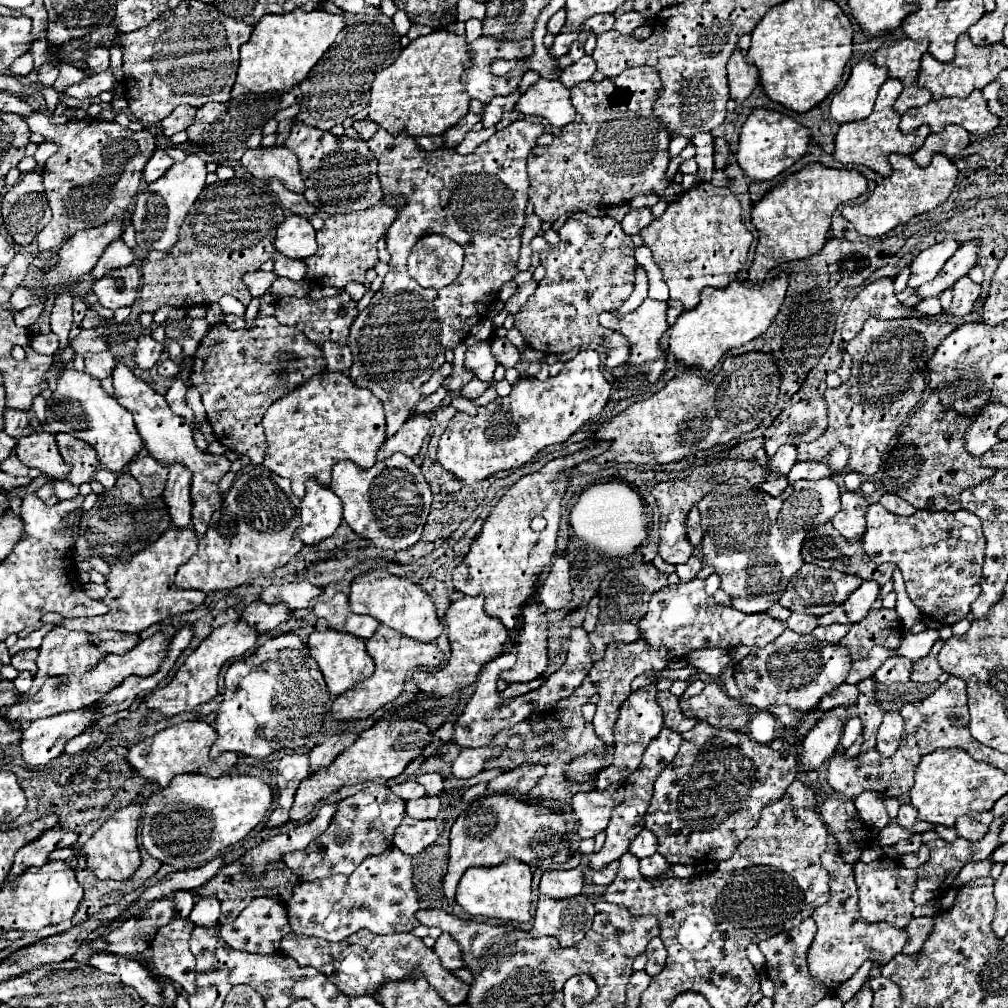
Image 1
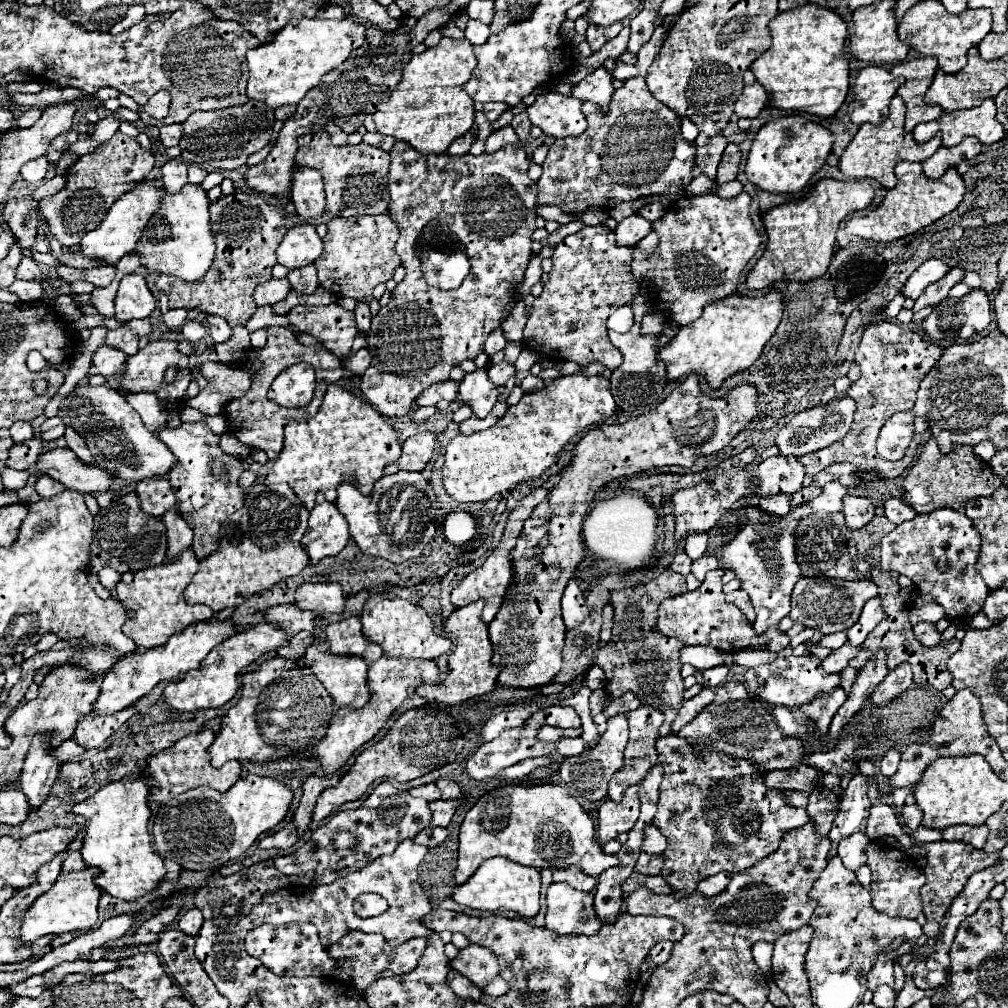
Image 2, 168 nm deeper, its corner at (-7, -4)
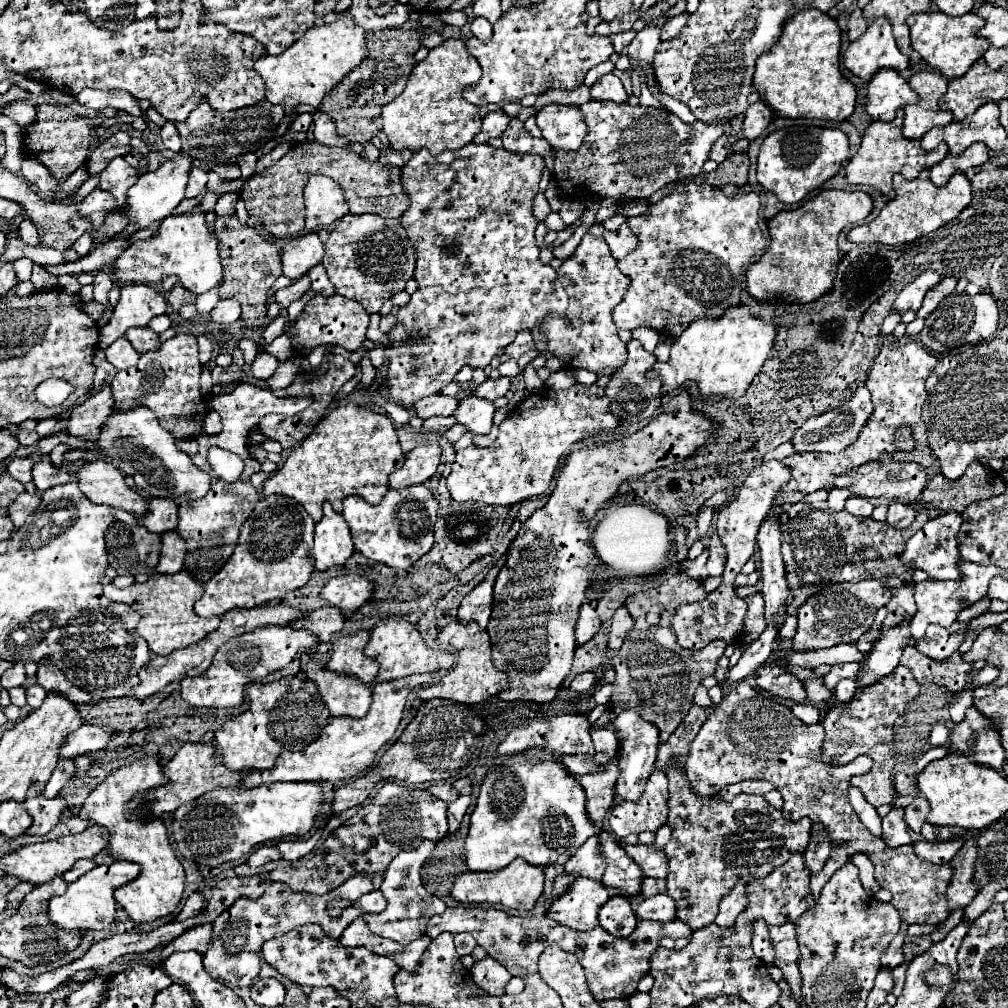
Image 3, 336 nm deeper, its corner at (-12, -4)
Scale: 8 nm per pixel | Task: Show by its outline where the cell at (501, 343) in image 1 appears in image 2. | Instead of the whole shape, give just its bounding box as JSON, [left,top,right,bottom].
[487,360,517,386]

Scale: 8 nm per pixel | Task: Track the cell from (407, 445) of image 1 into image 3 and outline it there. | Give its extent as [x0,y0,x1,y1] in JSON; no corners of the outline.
[390,444,440,490]

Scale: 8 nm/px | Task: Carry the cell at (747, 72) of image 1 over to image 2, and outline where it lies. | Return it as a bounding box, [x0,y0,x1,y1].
[735,82,767,118]

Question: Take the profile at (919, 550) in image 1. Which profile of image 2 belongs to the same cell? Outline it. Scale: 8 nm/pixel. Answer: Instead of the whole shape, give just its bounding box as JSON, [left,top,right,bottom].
[881,508,989,620]

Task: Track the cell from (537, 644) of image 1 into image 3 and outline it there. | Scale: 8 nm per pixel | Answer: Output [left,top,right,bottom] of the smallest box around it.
[488,392,714,704]

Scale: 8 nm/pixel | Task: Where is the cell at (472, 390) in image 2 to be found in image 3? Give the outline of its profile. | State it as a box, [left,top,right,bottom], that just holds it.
[454,396,496,434]

